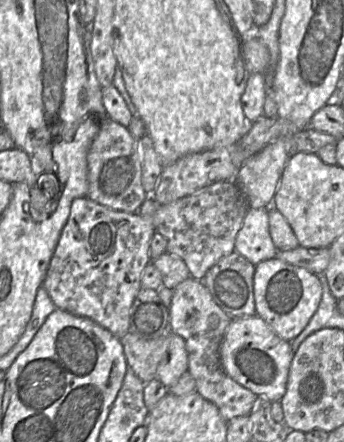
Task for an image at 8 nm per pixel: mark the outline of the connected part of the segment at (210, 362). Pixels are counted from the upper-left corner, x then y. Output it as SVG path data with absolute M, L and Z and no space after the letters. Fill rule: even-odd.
M189 277L173 289L169 307L169 330L185 341L188 372L195 380L195 391L215 404L228 422L237 416L249 416L257 395L233 380L224 370L220 346L232 319L218 306L203 280Z

